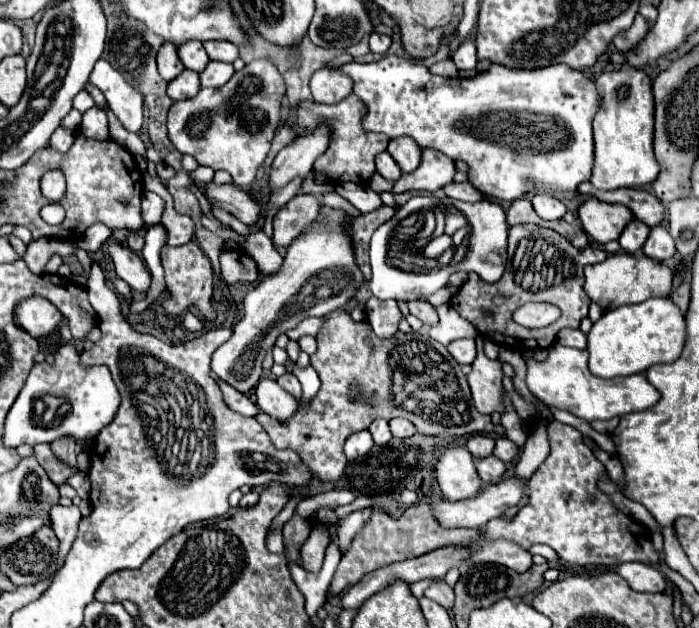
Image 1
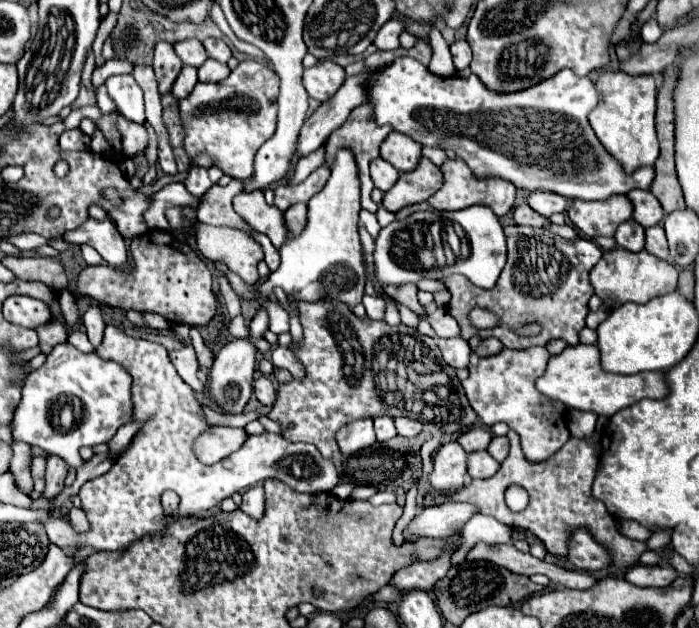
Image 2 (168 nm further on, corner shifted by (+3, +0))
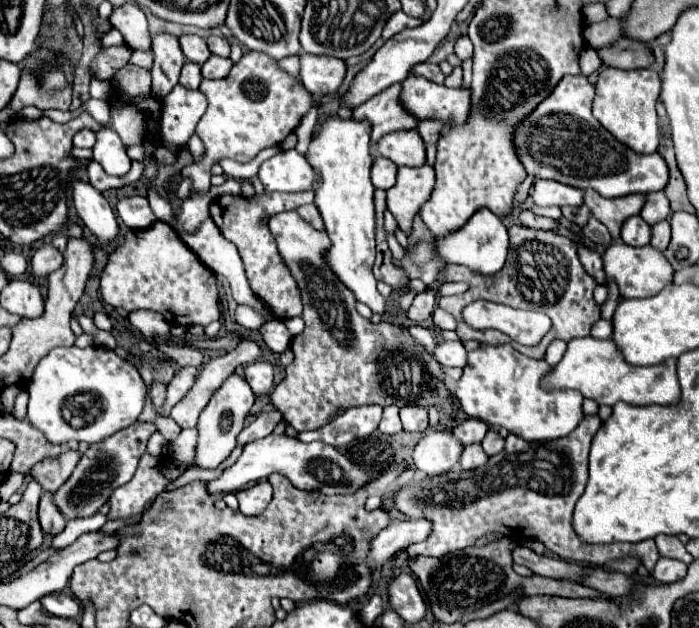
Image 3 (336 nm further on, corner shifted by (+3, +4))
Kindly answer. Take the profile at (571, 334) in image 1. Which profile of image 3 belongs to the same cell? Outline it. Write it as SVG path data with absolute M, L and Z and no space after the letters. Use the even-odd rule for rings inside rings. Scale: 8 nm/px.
M609 320L595 322L595 326L591 326L591 336L595 336L595 338L609 338L611 336L611 322Z

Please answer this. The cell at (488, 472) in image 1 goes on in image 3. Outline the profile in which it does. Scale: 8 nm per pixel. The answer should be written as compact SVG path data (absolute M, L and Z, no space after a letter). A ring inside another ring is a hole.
M471 444L461 454L461 468L463 470L475 470L479 466L485 466L487 460L489 460L489 456L481 448L481 444Z

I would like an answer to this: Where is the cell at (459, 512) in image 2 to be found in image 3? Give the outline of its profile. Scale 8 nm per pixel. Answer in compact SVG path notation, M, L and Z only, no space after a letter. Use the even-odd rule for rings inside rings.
M427 518L419 520L397 520L391 522L385 530L381 530L371 542L371 566L381 568L387 558L405 550L415 542L423 542L431 534L431 522Z

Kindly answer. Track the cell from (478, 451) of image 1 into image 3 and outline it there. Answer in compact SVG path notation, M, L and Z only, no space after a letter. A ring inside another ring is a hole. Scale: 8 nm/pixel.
M467 418L465 422L461 422L459 426L453 428L453 436L461 442L461 444L479 444L485 434L487 434L489 426L483 422L483 420L477 420L477 418Z

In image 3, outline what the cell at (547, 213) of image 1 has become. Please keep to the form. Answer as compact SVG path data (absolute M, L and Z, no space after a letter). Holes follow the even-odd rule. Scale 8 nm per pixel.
M537 180L533 184L531 198L537 206L579 206L583 202L583 190L551 180Z

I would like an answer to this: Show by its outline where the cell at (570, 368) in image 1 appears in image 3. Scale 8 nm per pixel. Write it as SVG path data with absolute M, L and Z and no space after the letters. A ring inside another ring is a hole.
M575 338L567 344L567 352L561 362L553 366L541 380L545 390L579 390L585 398L595 400L597 404L615 406L615 402L627 404L675 404L679 402L679 380L675 360L669 358L663 364L637 368L623 362L615 342L597 340L597 338Z

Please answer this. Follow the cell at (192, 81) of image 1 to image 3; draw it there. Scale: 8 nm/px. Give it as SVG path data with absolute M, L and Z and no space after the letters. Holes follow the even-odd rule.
M185 62L181 76L179 76L179 84L195 90L195 88L199 88L199 82L201 82L201 66L193 64L193 62Z

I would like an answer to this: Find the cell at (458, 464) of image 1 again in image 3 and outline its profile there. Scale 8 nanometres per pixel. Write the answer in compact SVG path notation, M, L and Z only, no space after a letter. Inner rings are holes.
M431 430L415 446L413 460L419 470L429 476L439 476L451 472L461 458L463 444L445 430Z

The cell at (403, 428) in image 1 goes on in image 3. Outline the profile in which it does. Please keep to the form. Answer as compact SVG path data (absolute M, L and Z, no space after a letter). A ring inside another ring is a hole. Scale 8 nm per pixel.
M403 406L401 422L403 422L405 432L425 432L429 428L427 410L421 406Z

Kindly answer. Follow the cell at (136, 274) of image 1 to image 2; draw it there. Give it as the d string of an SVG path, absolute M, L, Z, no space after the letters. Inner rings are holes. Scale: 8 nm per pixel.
M87 218L87 222L83 222L77 230L65 234L63 238L65 242L93 246L103 256L103 260L113 268L121 268L127 264L127 248L123 236L109 218L101 222Z

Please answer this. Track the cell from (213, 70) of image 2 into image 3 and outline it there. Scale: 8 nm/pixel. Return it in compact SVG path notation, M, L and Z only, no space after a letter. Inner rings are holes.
M209 56L209 60L201 66L203 78L225 78L231 70L233 62L229 58L221 58L221 56Z

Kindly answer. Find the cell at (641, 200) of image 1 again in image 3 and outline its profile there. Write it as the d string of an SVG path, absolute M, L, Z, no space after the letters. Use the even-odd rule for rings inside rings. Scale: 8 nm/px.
M651 192L651 194L647 194L647 202L645 202L643 210L639 212L639 216L649 226L669 218L671 216L671 208L669 208L669 200L665 198L665 194L663 192Z

